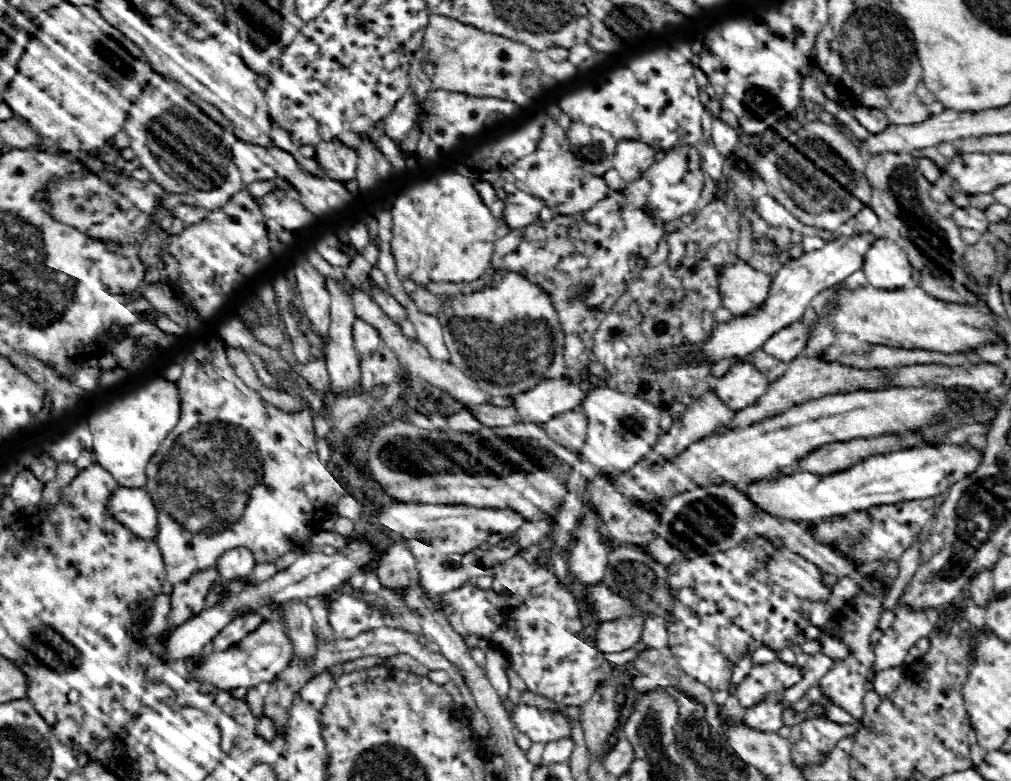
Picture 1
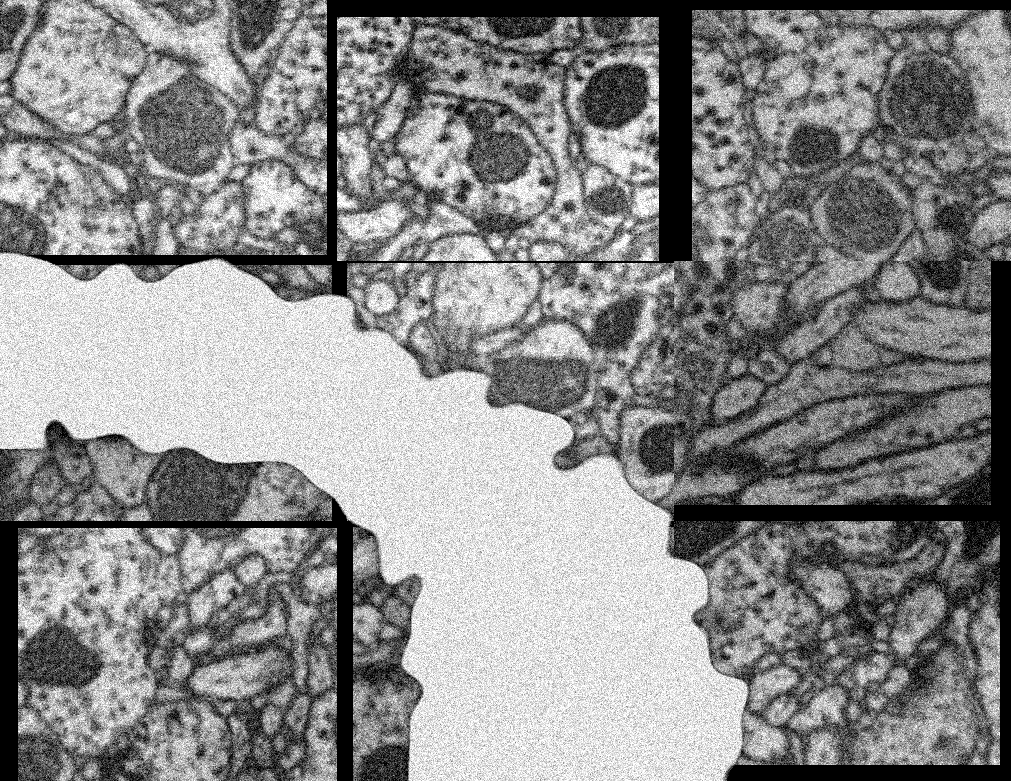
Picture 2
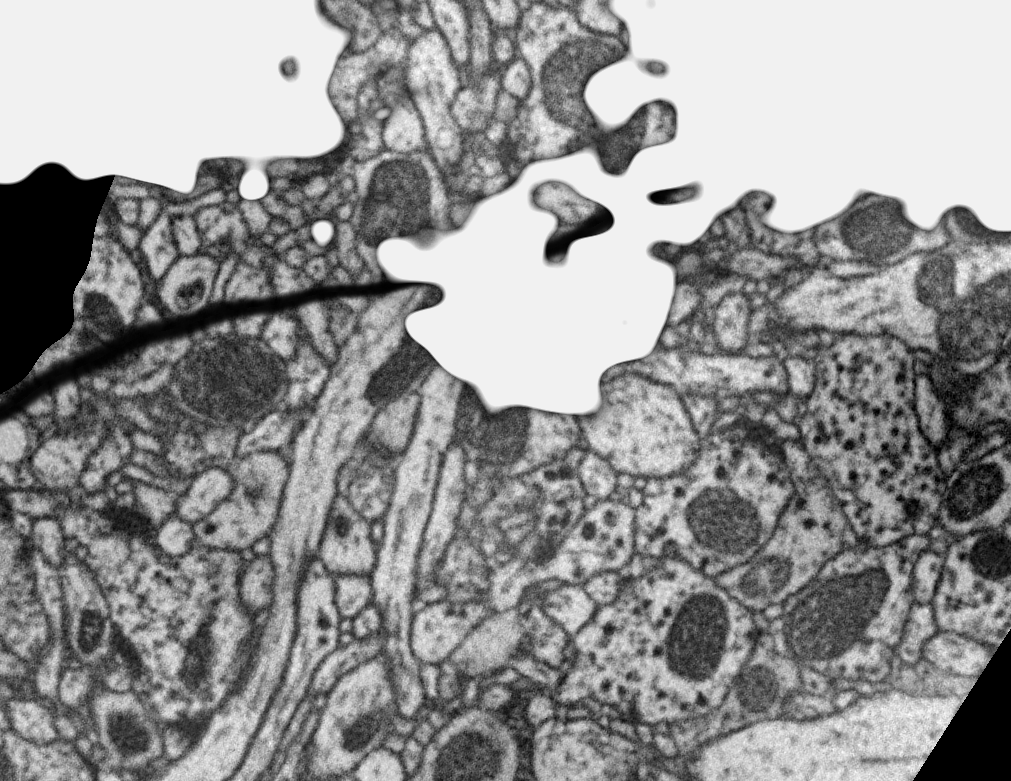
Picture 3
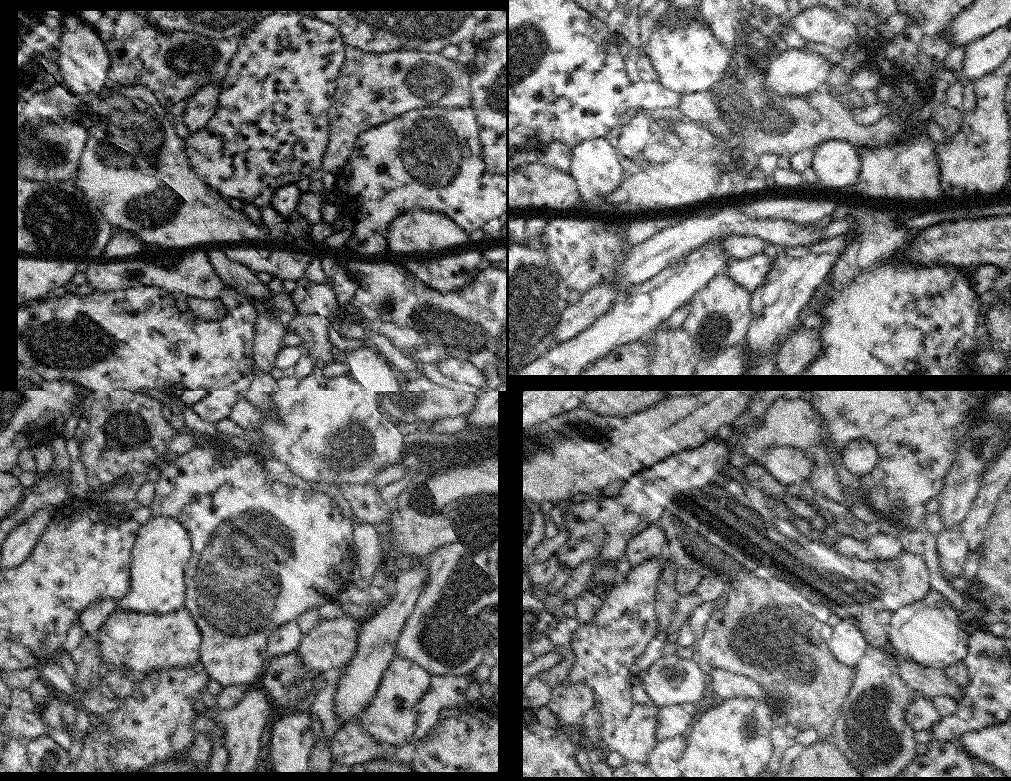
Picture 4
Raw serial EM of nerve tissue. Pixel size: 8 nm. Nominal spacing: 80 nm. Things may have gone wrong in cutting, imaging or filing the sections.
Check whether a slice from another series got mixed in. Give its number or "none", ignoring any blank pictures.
none

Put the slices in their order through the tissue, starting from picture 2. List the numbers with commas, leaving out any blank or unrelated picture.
2, 1, 3, 4

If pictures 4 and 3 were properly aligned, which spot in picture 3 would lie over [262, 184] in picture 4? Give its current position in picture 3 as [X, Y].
[830, 378]

